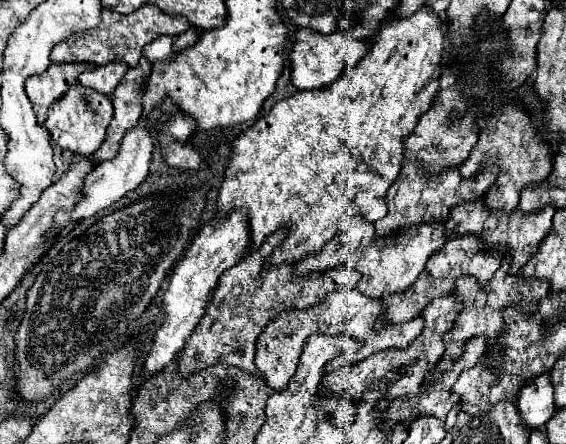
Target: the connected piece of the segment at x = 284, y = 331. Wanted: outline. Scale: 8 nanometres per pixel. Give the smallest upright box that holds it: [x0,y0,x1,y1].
[255,288,423,392]

